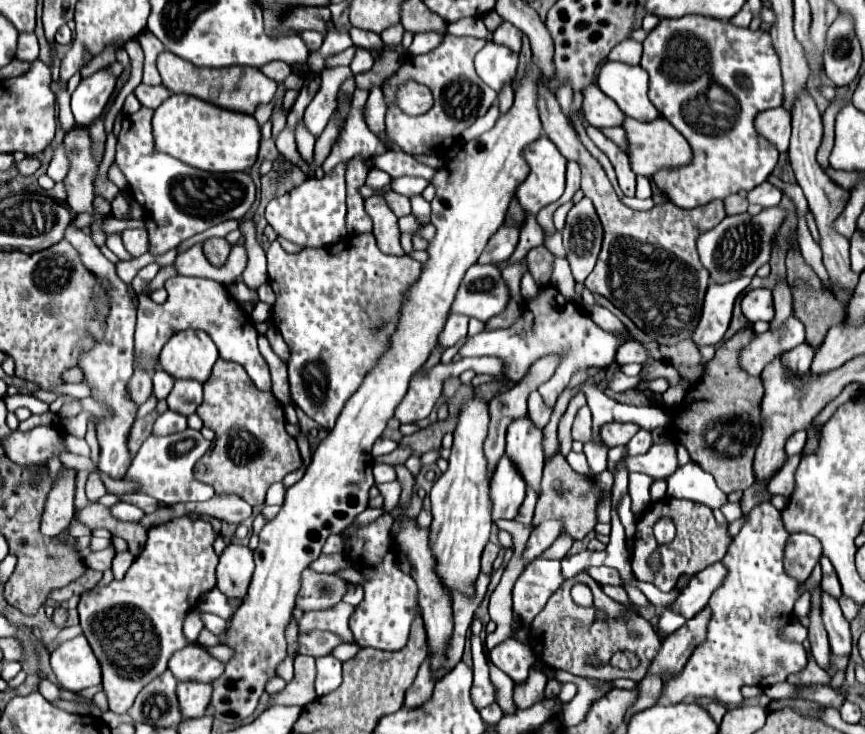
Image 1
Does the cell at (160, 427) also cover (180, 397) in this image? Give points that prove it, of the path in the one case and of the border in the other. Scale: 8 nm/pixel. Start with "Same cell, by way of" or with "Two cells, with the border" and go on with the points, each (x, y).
Two cells, with the border (168, 409), (174, 410), (175, 412), (180, 412), (182, 415), (185, 415), (187, 417)

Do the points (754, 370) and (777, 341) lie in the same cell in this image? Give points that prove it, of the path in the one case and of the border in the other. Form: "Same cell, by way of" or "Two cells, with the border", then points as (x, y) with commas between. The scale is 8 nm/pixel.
Same cell, by way of (765, 355)

